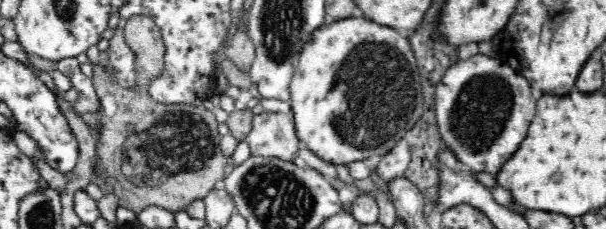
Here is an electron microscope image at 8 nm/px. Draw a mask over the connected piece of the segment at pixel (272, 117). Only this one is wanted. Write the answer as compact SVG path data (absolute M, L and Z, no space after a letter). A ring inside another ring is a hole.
M264 111L253 115L252 130L245 143L249 145L252 155L280 157L293 160L300 149L295 135L295 125L291 113L272 113Z

